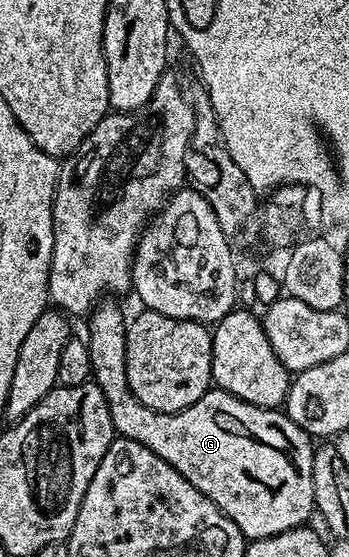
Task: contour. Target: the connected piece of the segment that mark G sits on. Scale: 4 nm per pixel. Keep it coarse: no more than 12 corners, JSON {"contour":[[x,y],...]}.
{"contour":[[87,316],[92,379],[146,445],[245,540],[314,515],[313,440],[287,413],[210,389],[142,405],[128,323]]}

